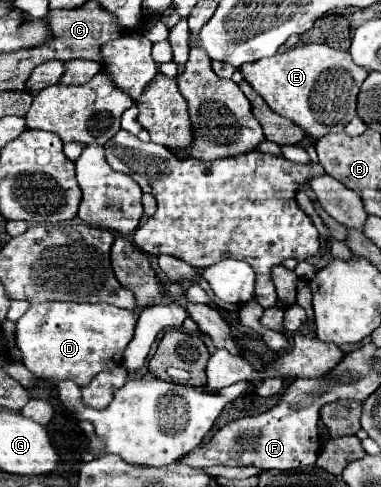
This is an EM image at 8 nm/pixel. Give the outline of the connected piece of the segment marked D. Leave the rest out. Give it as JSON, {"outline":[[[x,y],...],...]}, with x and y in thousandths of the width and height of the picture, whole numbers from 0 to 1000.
{"outline":[[[110,620],[79,628],[42,661],[42,710],[58,723],[63,752],[105,780],[194,780],[205,793],[231,789],[257,764],[320,747],[320,727],[352,690],[357,649],[294,624],[194,624],[194,620]]]}

